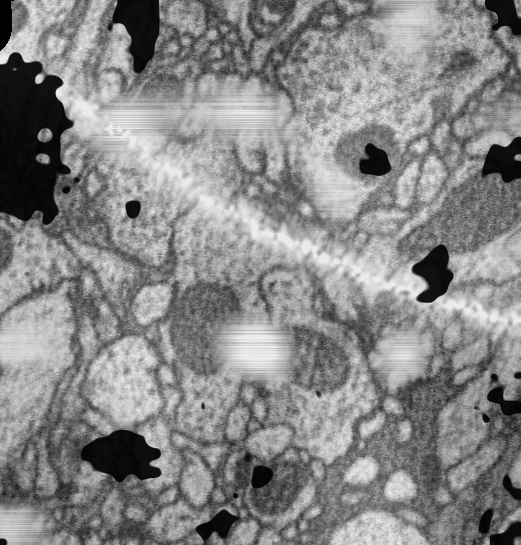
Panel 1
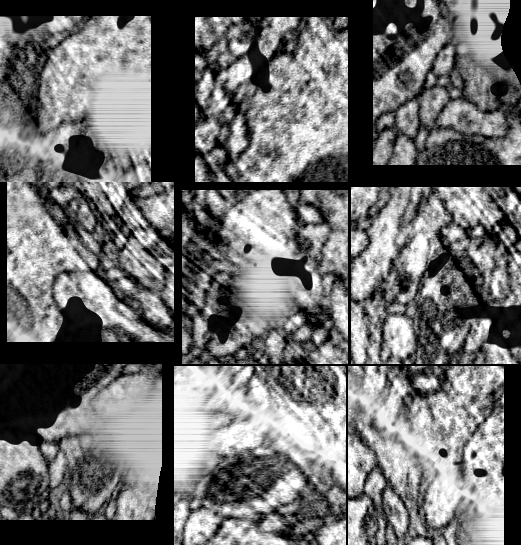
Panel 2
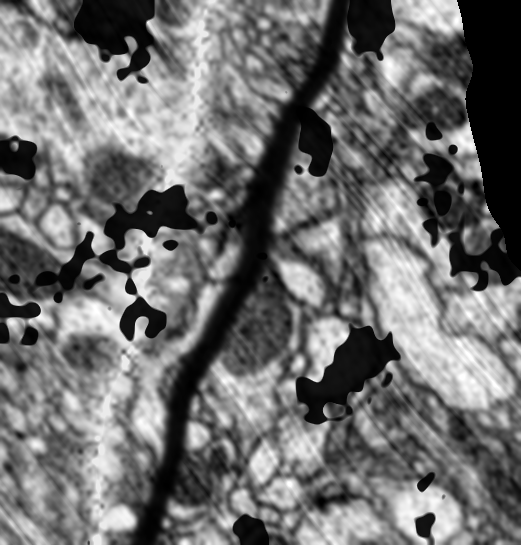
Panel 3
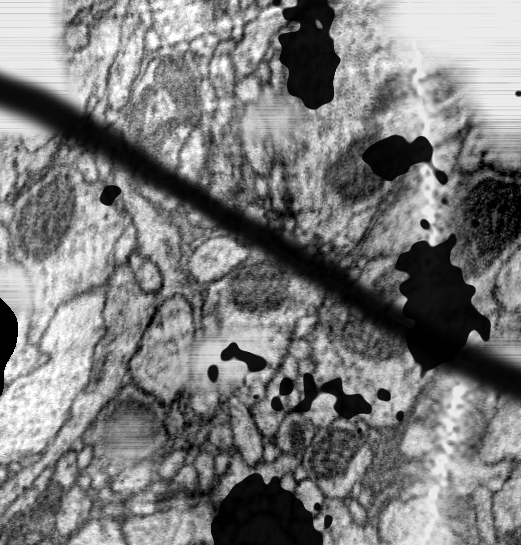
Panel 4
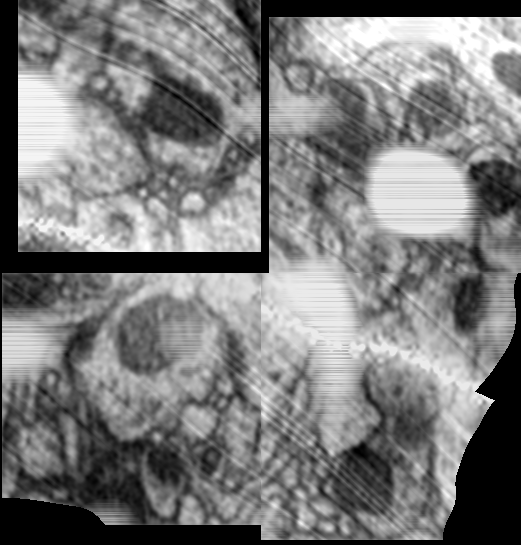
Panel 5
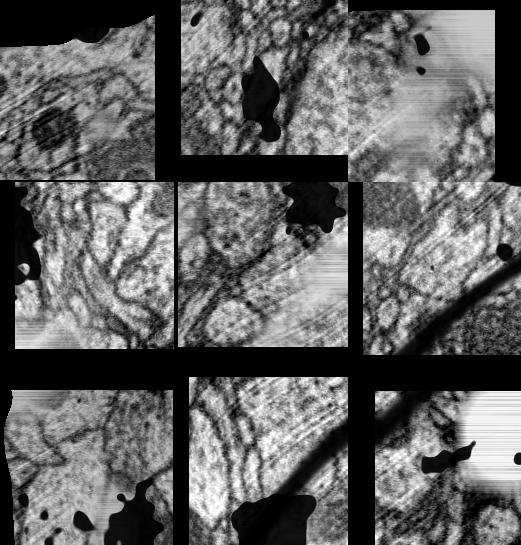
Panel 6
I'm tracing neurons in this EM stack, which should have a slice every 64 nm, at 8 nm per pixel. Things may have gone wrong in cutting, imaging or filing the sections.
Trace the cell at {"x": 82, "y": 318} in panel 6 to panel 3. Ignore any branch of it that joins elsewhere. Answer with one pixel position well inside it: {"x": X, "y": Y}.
{"x": 407, "y": 169}

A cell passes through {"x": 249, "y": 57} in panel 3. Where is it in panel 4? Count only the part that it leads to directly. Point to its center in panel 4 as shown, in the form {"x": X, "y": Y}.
{"x": 208, "y": 100}

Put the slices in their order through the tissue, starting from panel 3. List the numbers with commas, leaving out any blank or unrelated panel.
3, 1, 2, 4, 6, 5

